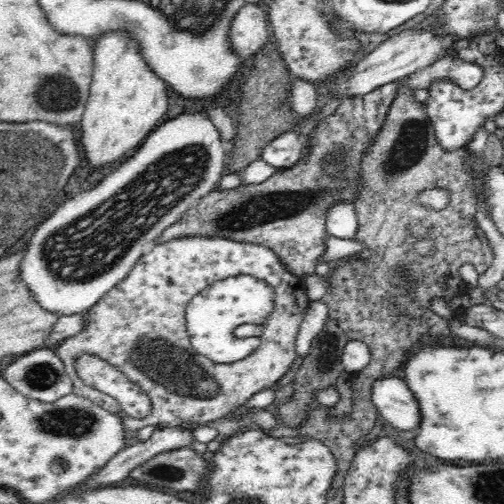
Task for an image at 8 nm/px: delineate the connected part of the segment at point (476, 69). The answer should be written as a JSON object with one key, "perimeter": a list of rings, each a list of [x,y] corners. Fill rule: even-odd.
{"perimeter":[[[446,57],[412,74],[406,74],[404,78],[394,80],[394,83],[399,87],[410,87],[416,90],[417,88],[428,88],[438,78],[449,78],[458,86],[470,90],[480,84],[483,72],[478,64]]]}

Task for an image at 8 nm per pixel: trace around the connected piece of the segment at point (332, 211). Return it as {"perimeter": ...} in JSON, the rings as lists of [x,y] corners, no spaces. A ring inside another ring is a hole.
{"perimeter":[[[347,200],[332,202],[326,212],[325,230],[336,238],[354,239],[358,231],[358,219],[353,203]]]}

